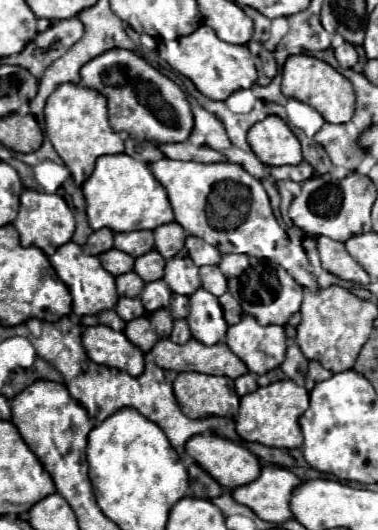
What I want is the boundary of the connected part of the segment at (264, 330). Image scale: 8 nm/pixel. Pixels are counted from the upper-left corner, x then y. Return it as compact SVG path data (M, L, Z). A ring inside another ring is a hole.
M242 315L242 321L228 327L226 345L246 363L250 373L264 375L284 361L286 335L284 327L262 327L254 317Z

